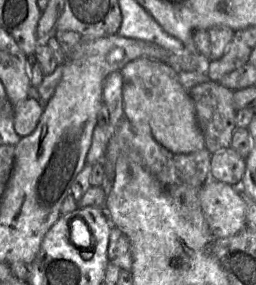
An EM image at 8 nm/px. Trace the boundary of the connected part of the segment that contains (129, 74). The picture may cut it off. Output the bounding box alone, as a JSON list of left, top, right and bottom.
[121,57,205,154]

